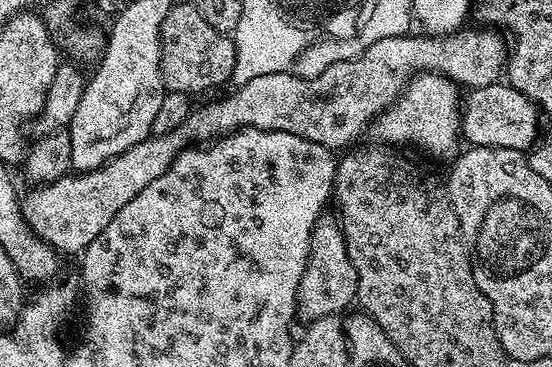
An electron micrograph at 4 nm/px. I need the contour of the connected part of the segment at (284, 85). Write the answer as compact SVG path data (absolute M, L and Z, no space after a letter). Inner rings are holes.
M474 27L478 29L463 28L453 35L407 35L405 37L393 37L392 39L380 39L380 43L372 43L360 55L352 59L344 59L340 63L332 63L320 75L315 77L297 77L291 73L277 73L276 75L260 75L249 83L237 86L227 97L219 101L210 101L207 105L191 108L184 123L164 135L151 135L145 137L140 143L128 147L120 155L116 155L106 165L99 169L93 169L87 173L71 172L69 175L50 181L47 185L31 188L31 193L21 198L22 214L28 223L31 233L38 237L46 245L58 250L59 254L81 254L82 250L116 219L120 207L125 207L129 201L136 199L148 183L160 179L168 167L172 167L178 154L191 148L195 143L209 143L219 137L225 137L227 133L234 133L238 129L263 129L264 131L288 131L288 135L300 135L300 139L312 139L312 143L320 143L324 147L335 151L345 150L353 146L354 141L361 133L367 132L368 126L375 117L385 111L390 104L397 99L402 88L406 86L411 77L419 73L439 73L449 81L467 90L479 89L495 84L503 76L506 66L507 50L490 49L491 30L486 27Z

